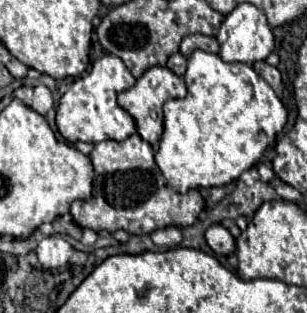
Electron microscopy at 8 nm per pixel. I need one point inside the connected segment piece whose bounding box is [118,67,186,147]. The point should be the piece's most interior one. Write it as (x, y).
(145, 101)

